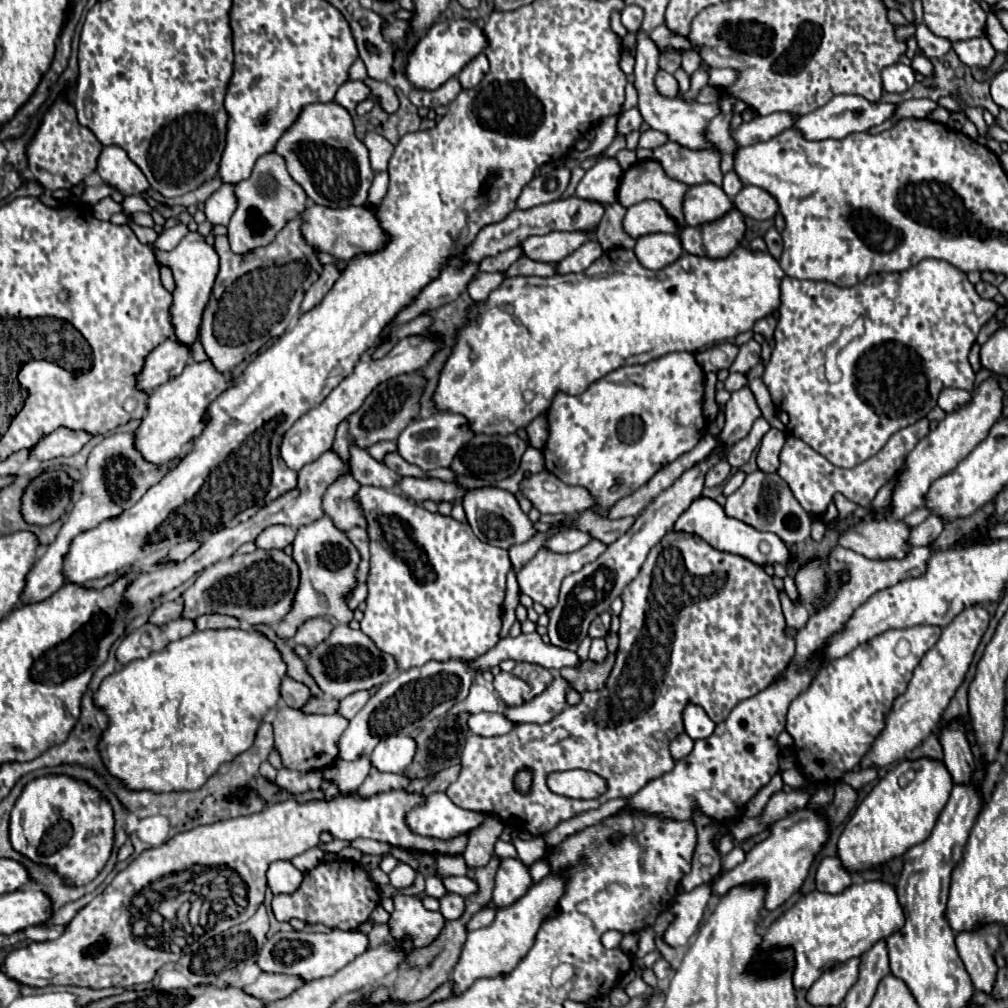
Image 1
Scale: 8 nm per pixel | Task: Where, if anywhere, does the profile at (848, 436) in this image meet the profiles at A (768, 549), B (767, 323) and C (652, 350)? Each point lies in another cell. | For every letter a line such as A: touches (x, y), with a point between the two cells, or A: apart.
A: apart
B: touches (777, 321)
C: touches (780, 295)

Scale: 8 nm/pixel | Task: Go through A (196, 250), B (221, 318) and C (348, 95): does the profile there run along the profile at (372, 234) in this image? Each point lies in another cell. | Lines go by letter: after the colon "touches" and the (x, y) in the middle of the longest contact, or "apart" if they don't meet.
A: apart
B: touches (303, 237)
C: apart

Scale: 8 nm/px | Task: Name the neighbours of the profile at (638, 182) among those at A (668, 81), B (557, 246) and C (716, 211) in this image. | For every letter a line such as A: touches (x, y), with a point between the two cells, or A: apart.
A: apart
B: apart
C: touches (682, 206)

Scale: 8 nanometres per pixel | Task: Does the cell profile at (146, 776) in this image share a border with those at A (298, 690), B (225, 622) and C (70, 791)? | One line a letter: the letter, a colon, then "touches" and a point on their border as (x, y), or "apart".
A: touches (279, 689)
B: touches (218, 628)
C: apart

